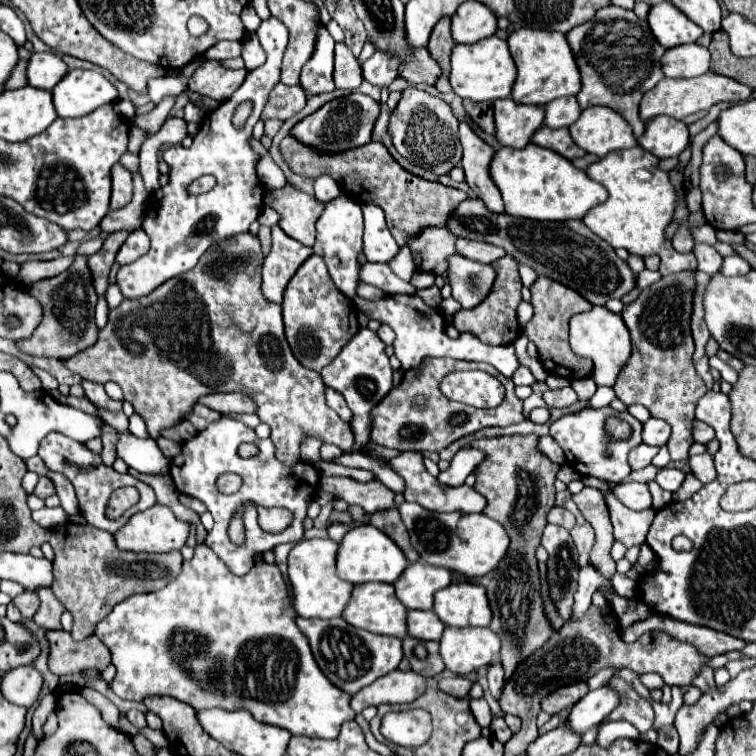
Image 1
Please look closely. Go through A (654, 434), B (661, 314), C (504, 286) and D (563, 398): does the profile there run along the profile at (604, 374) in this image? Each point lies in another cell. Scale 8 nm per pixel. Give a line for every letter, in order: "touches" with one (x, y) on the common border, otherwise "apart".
A: apart
B: touches (631, 347)
C: apart
D: apart

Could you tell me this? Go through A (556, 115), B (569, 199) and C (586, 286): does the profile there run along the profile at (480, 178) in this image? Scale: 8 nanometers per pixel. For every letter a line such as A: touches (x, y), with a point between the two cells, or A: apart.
A: apart
B: touches (494, 183)
C: touches (488, 208)

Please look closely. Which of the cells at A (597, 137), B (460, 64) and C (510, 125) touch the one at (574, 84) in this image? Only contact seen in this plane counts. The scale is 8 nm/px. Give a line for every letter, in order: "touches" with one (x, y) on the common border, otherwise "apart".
A: apart
B: touches (514, 65)
C: touches (525, 103)

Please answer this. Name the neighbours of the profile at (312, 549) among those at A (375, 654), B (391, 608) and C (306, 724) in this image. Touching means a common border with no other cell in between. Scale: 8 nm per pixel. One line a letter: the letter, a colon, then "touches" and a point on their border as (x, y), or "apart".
A: touches (319, 617)
B: touches (348, 600)
C: touches (293, 605)

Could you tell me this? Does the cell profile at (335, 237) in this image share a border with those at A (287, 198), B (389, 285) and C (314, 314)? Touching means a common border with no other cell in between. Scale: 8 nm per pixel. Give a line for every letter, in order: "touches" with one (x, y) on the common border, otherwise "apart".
A: touches (315, 224)
B: touches (359, 272)
C: touches (332, 279)

